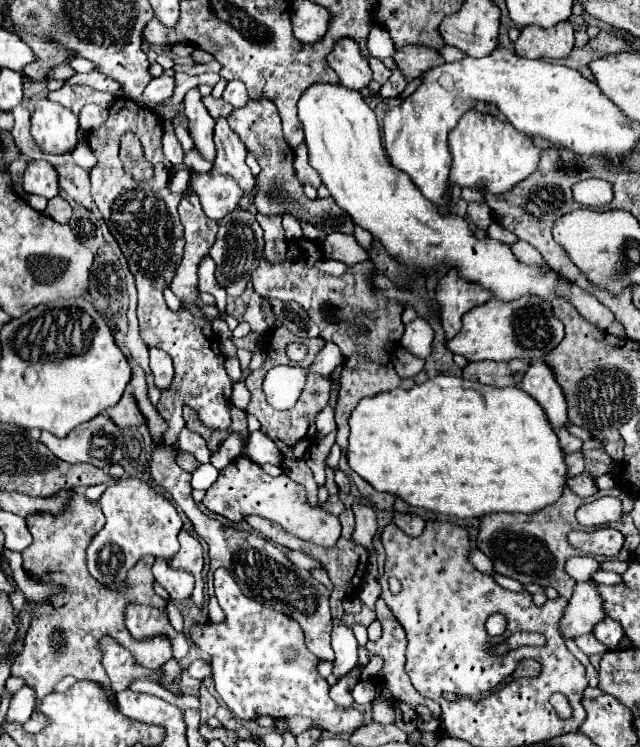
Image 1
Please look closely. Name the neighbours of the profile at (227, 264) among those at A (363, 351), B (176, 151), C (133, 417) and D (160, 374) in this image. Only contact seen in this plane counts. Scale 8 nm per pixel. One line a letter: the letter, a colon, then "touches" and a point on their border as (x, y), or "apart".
A: touches (254, 269)
B: apart
C: apart
D: apart

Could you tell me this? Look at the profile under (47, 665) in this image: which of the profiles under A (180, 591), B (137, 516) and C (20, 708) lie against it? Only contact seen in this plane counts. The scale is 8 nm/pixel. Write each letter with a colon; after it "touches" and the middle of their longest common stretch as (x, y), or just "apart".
A: touches (151, 571)
B: touches (89, 545)
C: touches (34, 701)

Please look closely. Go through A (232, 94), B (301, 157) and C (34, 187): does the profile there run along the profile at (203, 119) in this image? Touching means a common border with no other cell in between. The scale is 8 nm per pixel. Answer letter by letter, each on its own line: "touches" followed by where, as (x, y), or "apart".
A: apart
B: apart
C: apart

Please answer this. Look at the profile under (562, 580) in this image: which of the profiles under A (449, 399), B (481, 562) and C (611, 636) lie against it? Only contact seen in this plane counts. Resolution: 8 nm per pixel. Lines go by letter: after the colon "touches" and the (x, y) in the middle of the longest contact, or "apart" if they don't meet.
A: touches (525, 513)
B: touches (489, 559)
C: apart

